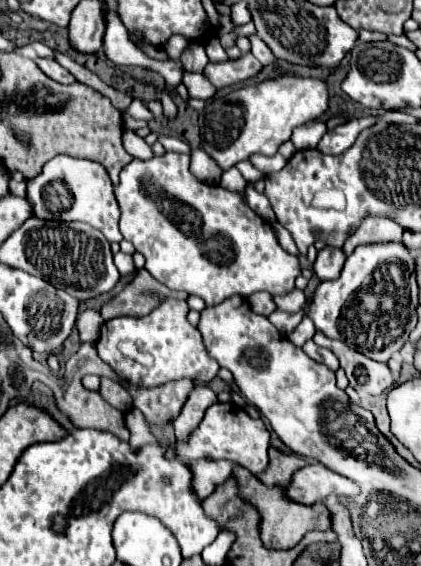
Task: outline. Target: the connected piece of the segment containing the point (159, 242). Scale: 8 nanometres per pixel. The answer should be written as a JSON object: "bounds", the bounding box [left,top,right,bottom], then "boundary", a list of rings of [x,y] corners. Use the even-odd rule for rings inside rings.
{"bounds":[114,152,300,306],"boundary":[[[166,152],[150,160],[132,160],[122,168],[114,194],[122,212],[120,232],[146,258],[146,270],[172,290],[186,290],[204,298],[208,306],[216,306],[232,294],[248,298],[258,290],[278,296],[290,292],[296,276],[300,276],[298,258],[282,250],[272,226],[248,206],[246,198],[218,184],[198,180],[190,172],[190,156],[186,154]]]}

